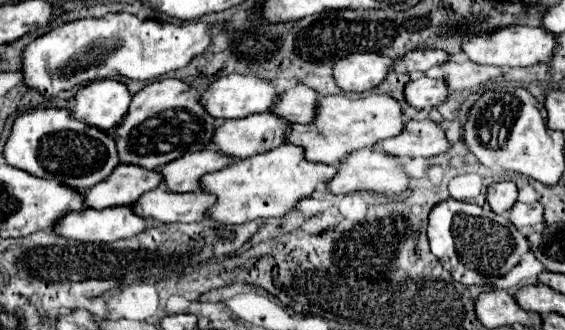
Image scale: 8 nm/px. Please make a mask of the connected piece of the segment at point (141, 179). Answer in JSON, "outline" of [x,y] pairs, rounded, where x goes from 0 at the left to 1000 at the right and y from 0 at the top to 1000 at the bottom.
{"outline":[[[212,497],[191,545],[152,576],[152,624],[159,630],[198,630],[212,618],[234,618],[251,588],[280,570],[290,552],[280,515],[258,515],[241,497]]]}

